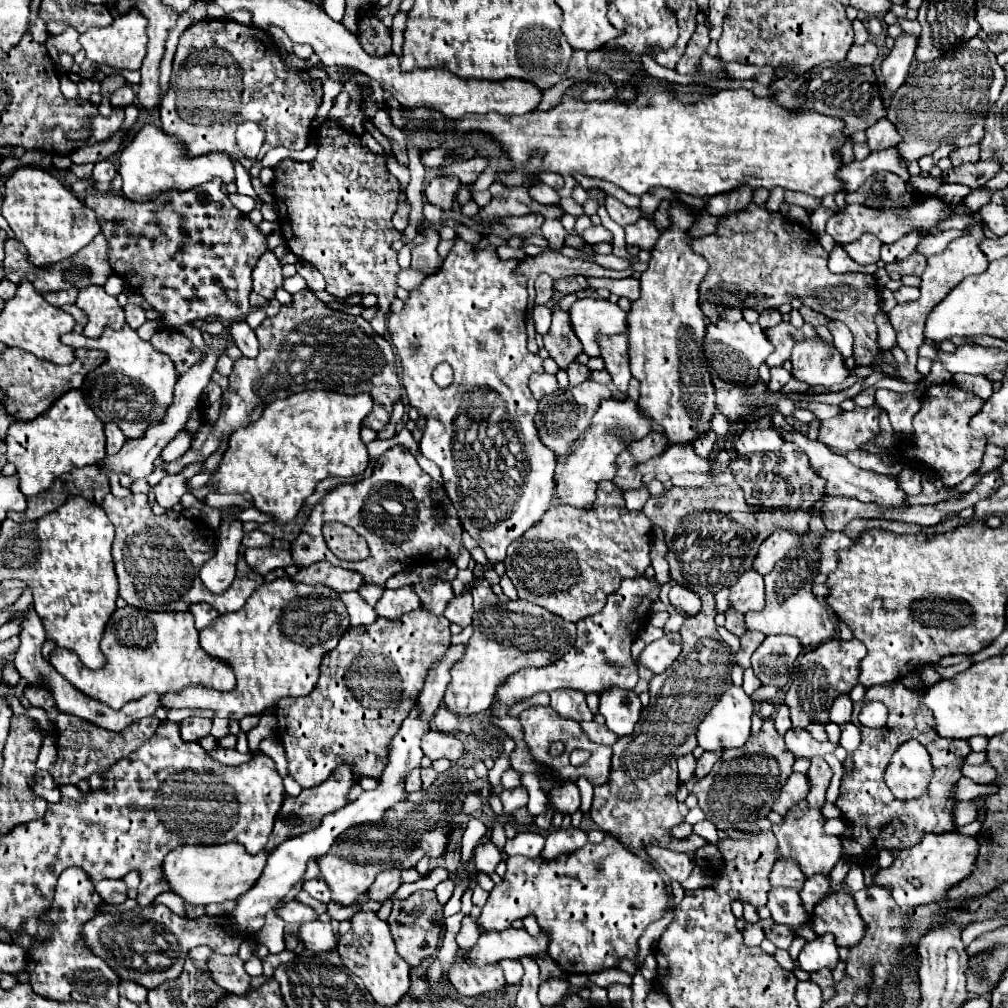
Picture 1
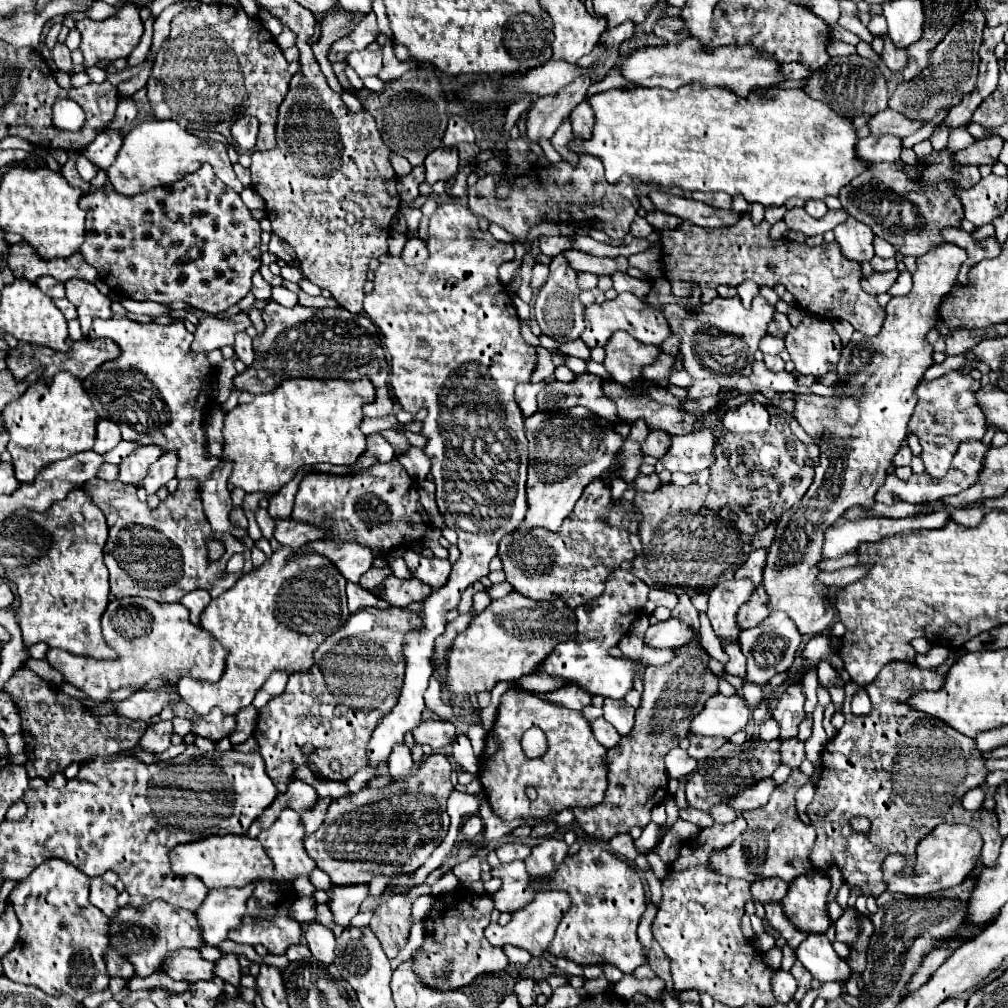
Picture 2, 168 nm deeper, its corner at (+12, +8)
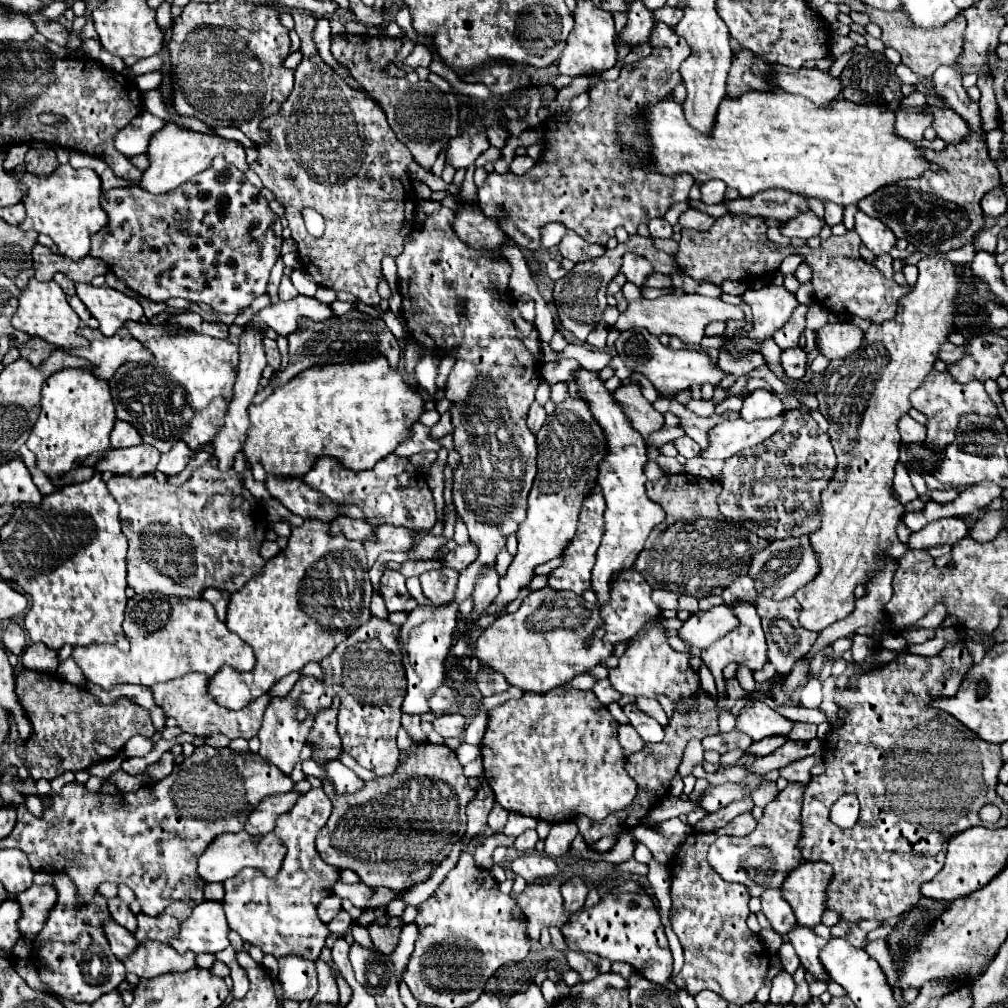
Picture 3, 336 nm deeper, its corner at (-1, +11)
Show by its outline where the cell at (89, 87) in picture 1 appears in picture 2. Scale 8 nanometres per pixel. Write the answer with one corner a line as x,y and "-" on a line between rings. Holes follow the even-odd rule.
55,44
55,48
53,48
53,60
55,60
55,66
61,70
61,72
65,72
65,74
73,74
71,70
73,70
73,60
71,60
71,52
69,52
69,48
65,46
65,44

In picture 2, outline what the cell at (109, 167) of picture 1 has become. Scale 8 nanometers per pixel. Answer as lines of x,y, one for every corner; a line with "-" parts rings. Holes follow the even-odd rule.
111,130
109,134
99,134
85,150
79,150
79,154
85,156
95,166
99,166
101,170
107,170
113,164
115,156
121,148
121,140
123,140
121,132

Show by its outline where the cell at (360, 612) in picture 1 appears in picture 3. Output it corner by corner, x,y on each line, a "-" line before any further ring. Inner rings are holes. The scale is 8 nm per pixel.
386,569
380,581
380,591
386,601
386,607
390,613
394,611
412,611
418,607
416,599
406,589
406,577
394,569

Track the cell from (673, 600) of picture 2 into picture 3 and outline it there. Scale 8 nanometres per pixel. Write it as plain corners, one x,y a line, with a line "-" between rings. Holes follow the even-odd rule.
652,591
652,599
660,611
678,607
678,595
674,595
672,591

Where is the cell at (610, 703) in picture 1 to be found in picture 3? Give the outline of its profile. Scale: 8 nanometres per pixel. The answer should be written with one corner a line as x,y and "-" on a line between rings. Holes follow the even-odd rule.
626,705
624,713
628,715
630,725
640,733
640,737
646,743
660,743
664,739
664,729
652,717
648,717
644,711
640,711
636,705

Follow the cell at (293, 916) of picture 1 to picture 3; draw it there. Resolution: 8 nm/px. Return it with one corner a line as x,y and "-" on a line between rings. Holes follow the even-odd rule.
328,895
318,905
318,917
322,919
322,923
330,923
330,919
334,919
338,911
342,911
342,899
338,895

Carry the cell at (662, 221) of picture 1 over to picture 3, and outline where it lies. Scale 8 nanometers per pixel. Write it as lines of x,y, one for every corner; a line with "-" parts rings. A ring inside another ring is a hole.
688,209
686,213
682,213
680,215
680,225
682,227
686,227
686,225
690,225
688,229
694,229
694,231
708,231
712,225
714,225
714,217
710,217
708,213
702,213
702,211
698,211
698,209
-
706,215
706,217
704,217
-
710,219
712,219
712,223
710,223

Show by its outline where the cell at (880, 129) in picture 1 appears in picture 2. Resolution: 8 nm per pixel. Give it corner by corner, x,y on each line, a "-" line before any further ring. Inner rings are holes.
887,108
883,112
877,112
877,116
871,116
867,126
869,126
871,134
877,134
877,136
893,134
893,136
905,138
905,136
911,136
913,132
917,132
921,128
921,122
919,120
909,120
903,114

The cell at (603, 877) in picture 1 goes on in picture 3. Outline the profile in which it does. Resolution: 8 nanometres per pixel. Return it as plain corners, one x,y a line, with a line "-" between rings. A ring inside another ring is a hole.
632,881
604,893
598,905
574,913
561,931
570,949
596,953
610,961
624,961
652,983
664,985
672,975
672,951
660,915
654,901

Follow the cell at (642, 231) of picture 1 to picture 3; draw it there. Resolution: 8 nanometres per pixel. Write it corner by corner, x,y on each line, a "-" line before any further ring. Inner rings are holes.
650,219
648,227
652,237
672,237
672,225
666,219

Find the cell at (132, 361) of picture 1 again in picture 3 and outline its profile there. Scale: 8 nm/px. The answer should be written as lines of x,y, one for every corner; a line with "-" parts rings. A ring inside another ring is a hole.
126,323
124,327
138,341
142,341
148,351
152,351
154,359
148,363
124,363
110,379
110,393
114,397
116,417
134,425
142,435
142,439
148,445
156,447
160,453
170,451
176,441
184,441
190,449
210,443
216,437
228,407
224,393
232,393
232,385
236,381
238,347
230,341
214,339
208,335
196,335
196,333
170,335
166,325
154,327
154,325
142,325
142,323

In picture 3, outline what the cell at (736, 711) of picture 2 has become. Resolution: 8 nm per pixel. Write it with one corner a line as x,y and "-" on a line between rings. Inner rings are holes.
756,703
742,711
742,715
736,719
736,729
742,733
748,733
754,741
760,741
764,737
780,735
788,739
788,733
792,729
794,721
778,715
774,709
770,709
766,703

